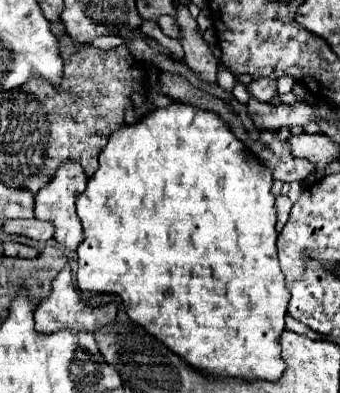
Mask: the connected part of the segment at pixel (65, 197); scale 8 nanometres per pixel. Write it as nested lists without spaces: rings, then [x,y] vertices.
[[[68,161],[62,167],[58,167],[52,181],[46,187],[42,187],[38,191],[38,195],[36,195],[36,219],[54,223],[54,239],[60,245],[64,245],[64,249],[68,249],[68,251],[76,251],[78,245],[84,239],[82,223],[80,223],[78,215],[76,215],[76,199],[86,189],[86,181],[88,179],[82,173],[82,167],[78,163],[74,163],[74,161]]]

